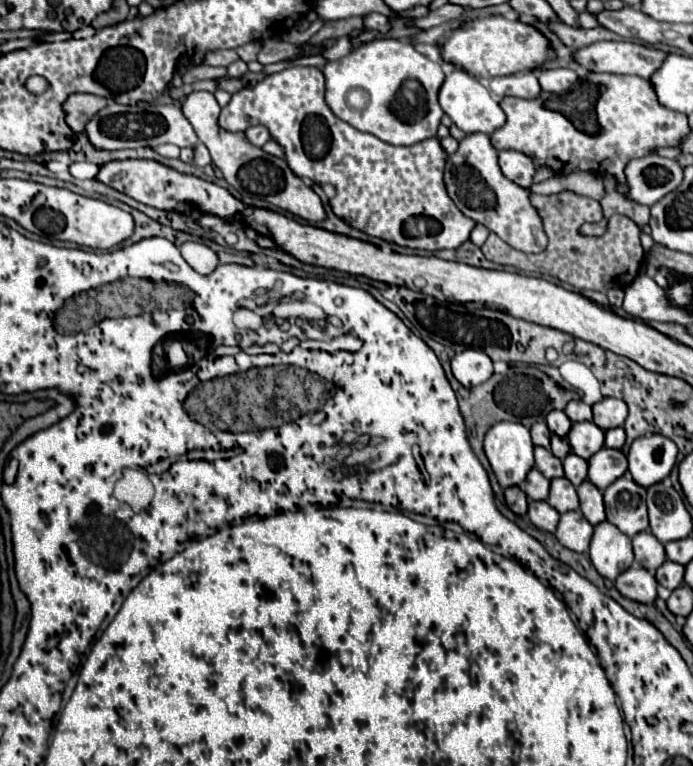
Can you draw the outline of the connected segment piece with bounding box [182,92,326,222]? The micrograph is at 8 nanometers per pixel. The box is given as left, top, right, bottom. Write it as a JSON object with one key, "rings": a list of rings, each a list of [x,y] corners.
{"rings":[[[192,92],[186,96],[186,102],[182,104],[184,116],[192,124],[196,136],[200,142],[210,150],[214,166],[224,174],[224,180],[236,188],[238,192],[246,190],[252,192],[254,196],[294,214],[300,216],[308,222],[322,222],[326,218],[326,210],[322,206],[320,196],[302,182],[286,164],[284,158],[266,154],[262,148],[256,148],[254,144],[248,144],[244,132],[228,132],[218,126],[218,116],[220,116],[220,106],[210,92]]]}

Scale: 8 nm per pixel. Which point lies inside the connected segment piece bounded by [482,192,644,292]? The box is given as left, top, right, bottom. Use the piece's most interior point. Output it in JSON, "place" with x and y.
{"place":[612,260]}

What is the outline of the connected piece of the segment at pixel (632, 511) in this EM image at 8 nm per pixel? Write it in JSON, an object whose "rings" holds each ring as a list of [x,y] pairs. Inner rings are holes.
{"rings":[[[628,472],[604,490],[604,506],[606,520],[622,534],[632,538],[638,532],[648,530],[646,488],[636,484]]]}

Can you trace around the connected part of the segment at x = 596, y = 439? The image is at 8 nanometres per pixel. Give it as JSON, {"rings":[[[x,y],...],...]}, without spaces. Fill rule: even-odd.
{"rings":[[[574,422],[568,432],[572,452],[588,460],[604,446],[604,432],[594,422]]]}

